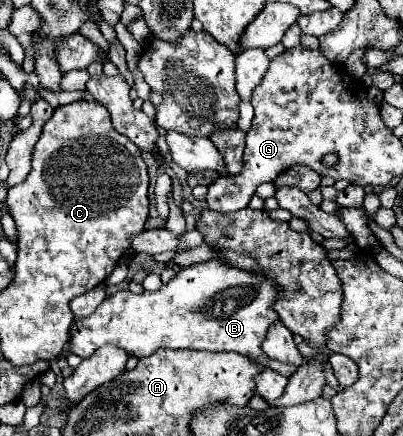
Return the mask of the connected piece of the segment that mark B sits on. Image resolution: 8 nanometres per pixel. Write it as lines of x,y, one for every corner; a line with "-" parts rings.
212,259
182,269
168,285
162,285
162,289
154,293
144,291
142,295
134,295
130,291
118,291
106,297
90,317
74,321
70,329
70,351
82,359
106,343
122,347
136,357
152,355
162,347
234,351
290,377
298,367
276,363
262,351
270,325
280,321
280,315
274,311
278,291
278,281
268,275

